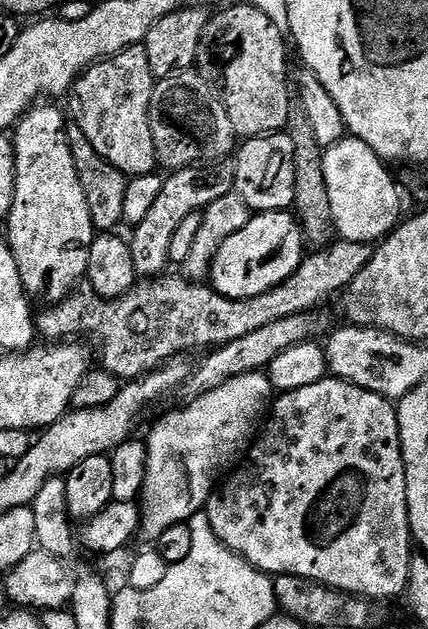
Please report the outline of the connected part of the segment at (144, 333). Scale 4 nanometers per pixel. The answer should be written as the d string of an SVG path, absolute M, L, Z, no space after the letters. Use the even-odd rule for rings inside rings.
M333 241L331 246L316 248L301 262L298 272L290 276L278 288L270 292L262 292L262 296L249 298L227 298L211 285L193 280L183 273L165 273L163 276L137 281L136 287L120 298L104 298L93 286L81 284L61 302L45 305L44 311L38 314L38 330L48 340L76 340L80 334L89 334L92 338L100 338L100 346L104 349L103 369L111 371L121 380L135 380L144 377L152 370L158 370L172 358L191 355L191 350L219 348L239 340L242 336L250 336L250 332L258 332L258 328L266 328L266 324L274 324L277 320L286 320L286 316L298 316L315 311L315 306L347 290L348 285L370 264L373 247L366 242Z

